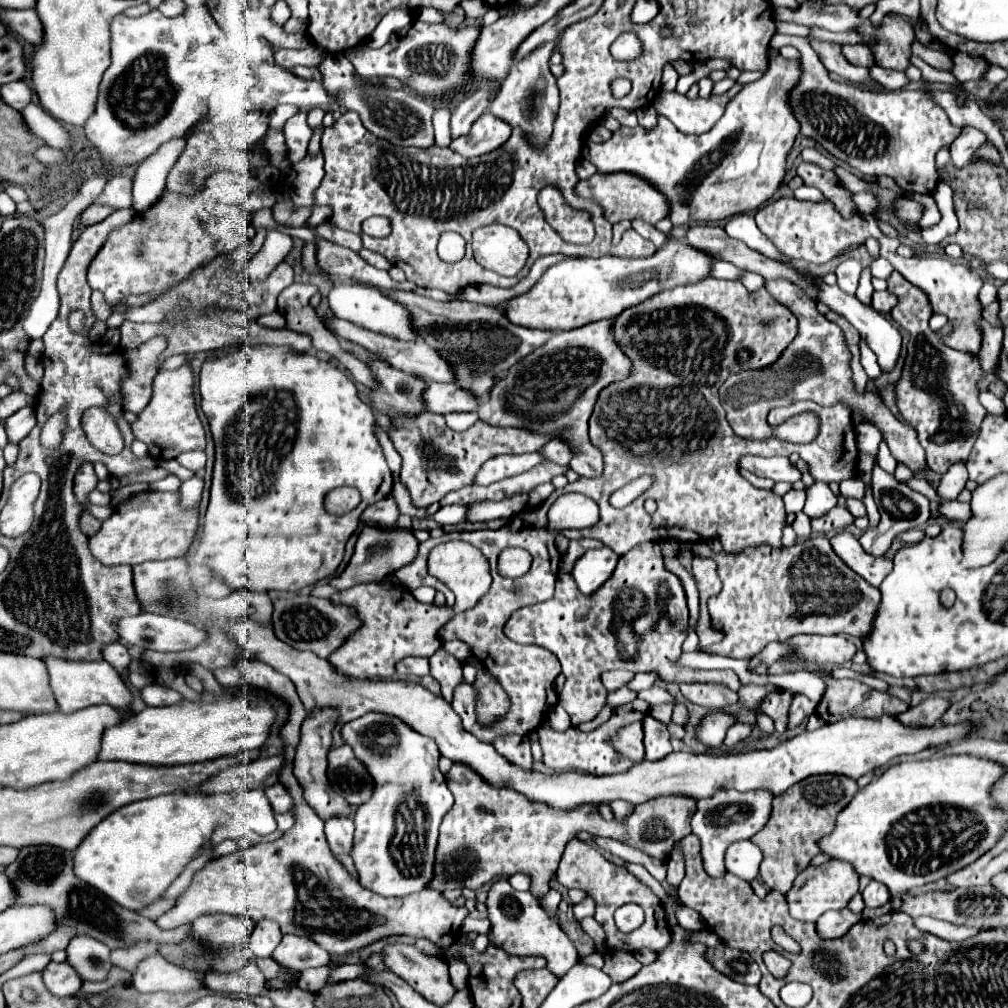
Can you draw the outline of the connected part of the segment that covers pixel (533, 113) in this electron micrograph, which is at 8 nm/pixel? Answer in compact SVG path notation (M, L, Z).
M548 42L538 50L534 50L532 54L528 54L524 60L516 62L510 68L508 76L502 80L502 86L498 90L500 94L496 94L496 98L490 102L488 108L498 118L504 118L510 126L524 126L524 130L528 130L528 134L532 134L536 142L544 142L544 138L548 138L548 134L552 132L552 122L556 118L556 110L560 102L556 92L556 78L550 74L550 66L548 66L554 46L556 42Z

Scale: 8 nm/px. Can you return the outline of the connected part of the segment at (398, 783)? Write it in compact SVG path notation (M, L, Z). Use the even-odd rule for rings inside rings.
M366 714L346 722L342 738L368 766L372 778L376 778L376 794L372 794L372 798L354 814L356 832L350 856L362 886L382 896L406 896L424 890L426 882L432 880L438 826L454 802L446 778L438 770L440 752L436 742L408 730L404 722L388 718L386 714ZM386 724L390 724L390 730L398 740L388 746L386 752L380 752L368 746L364 736L370 734L372 728L384 728Z

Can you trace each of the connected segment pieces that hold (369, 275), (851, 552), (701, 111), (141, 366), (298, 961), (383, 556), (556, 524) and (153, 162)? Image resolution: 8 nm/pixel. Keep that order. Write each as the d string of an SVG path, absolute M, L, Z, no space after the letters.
M318 242L318 266L328 272L334 278L340 280L358 280L358 282L368 282L374 286L380 286L384 290L408 290L414 292L416 284L414 282L396 282L388 276L386 270L378 270L374 266L370 266L366 260L362 260L356 252L324 242Z
M840 532L830 542L834 552L844 560L844 564L852 568L858 576L862 576L874 588L878 588L892 570L892 560L872 558L870 554L864 552L858 538L852 536L850 532Z
M734 84L728 92L710 98L690 100L678 92L660 90L652 106L658 116L668 118L684 134L708 132L724 114L726 104L742 90L742 84Z
M156 336L136 350L126 350L126 364L130 370L130 376L124 380L122 386L122 406L124 410L130 410L134 414L140 414L150 398L152 398L152 380L158 372L156 358L166 348L166 338Z
M286 934L280 942L280 946L274 950L272 958L290 970L296 970L298 974L306 968L326 966L330 962L330 956L320 950L320 946L308 942L308 938L300 938L296 934Z
M364 526L358 536L358 542L348 566L342 570L342 574L330 580L330 586L334 586L336 590L346 590L362 582L382 582L386 576L394 574L400 566L412 562L412 558L416 556L416 550L418 550L418 540L408 530L402 530L402 528L380 530L380 528Z
M564 494L560 496L550 512L550 528L590 528L596 524L598 506L584 494Z
M174 138L168 140L154 152L150 158L146 158L138 168L134 176L134 210L144 212L148 210L164 192L166 176L170 168L176 164L180 154L184 152L186 138Z

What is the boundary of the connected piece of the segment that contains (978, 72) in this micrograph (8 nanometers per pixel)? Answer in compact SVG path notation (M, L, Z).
M956 52L952 56L954 60L954 70L952 74L960 80L960 82L968 82L968 80L980 80L986 70L990 68L988 66L988 60L984 60L982 56L970 56L970 54L960 54Z

